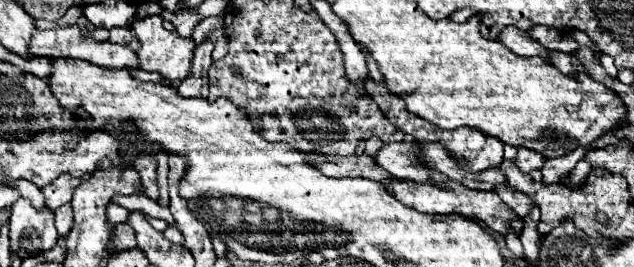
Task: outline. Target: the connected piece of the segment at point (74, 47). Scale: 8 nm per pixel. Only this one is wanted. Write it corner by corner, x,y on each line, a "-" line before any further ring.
77,24
65,26
65,28
55,28
55,30
37,30
31,40
29,40
29,56
47,56
47,58
79,58
87,60
91,64
103,66
103,68
113,68
113,70
123,70
123,68
139,68
137,64
137,54
123,46
123,44
113,44
113,42
99,42
91,36
85,36

